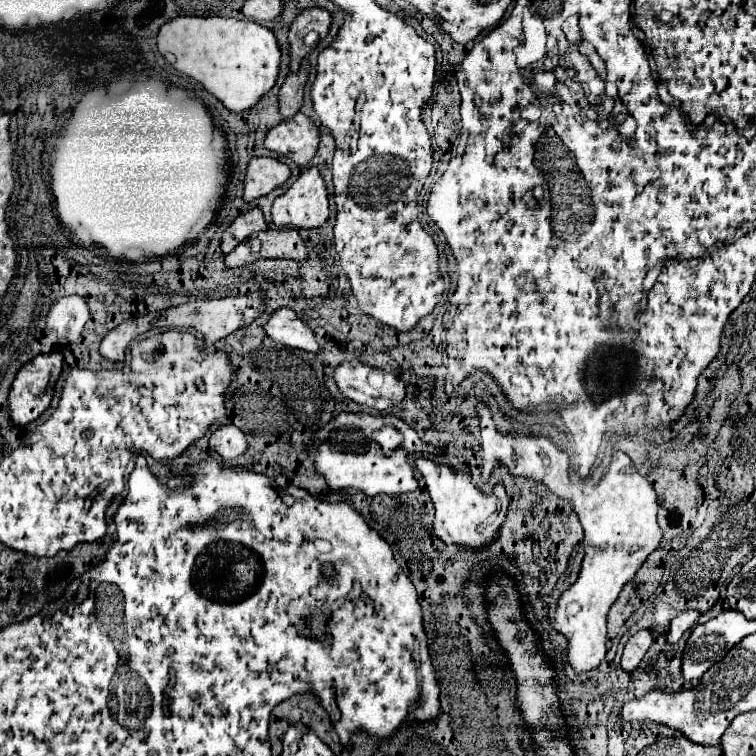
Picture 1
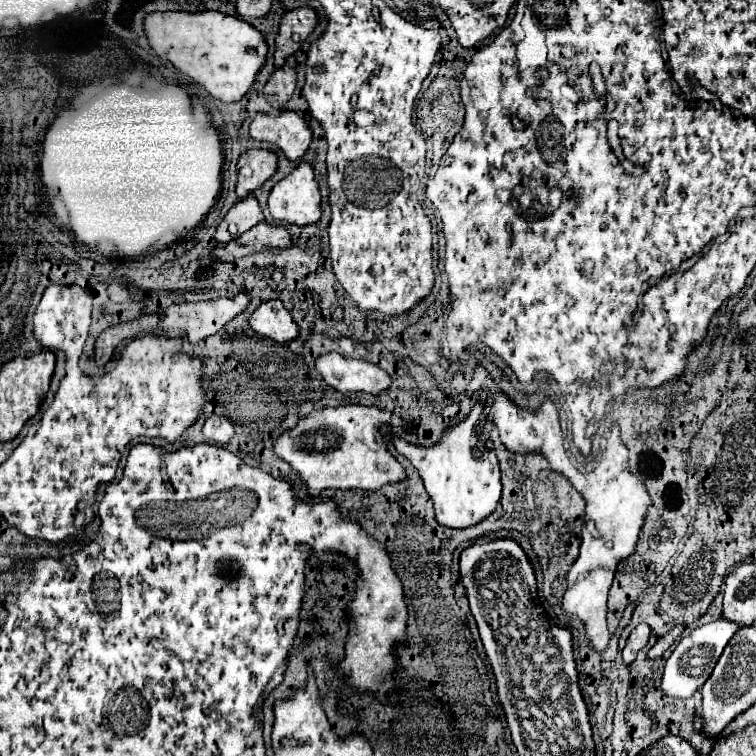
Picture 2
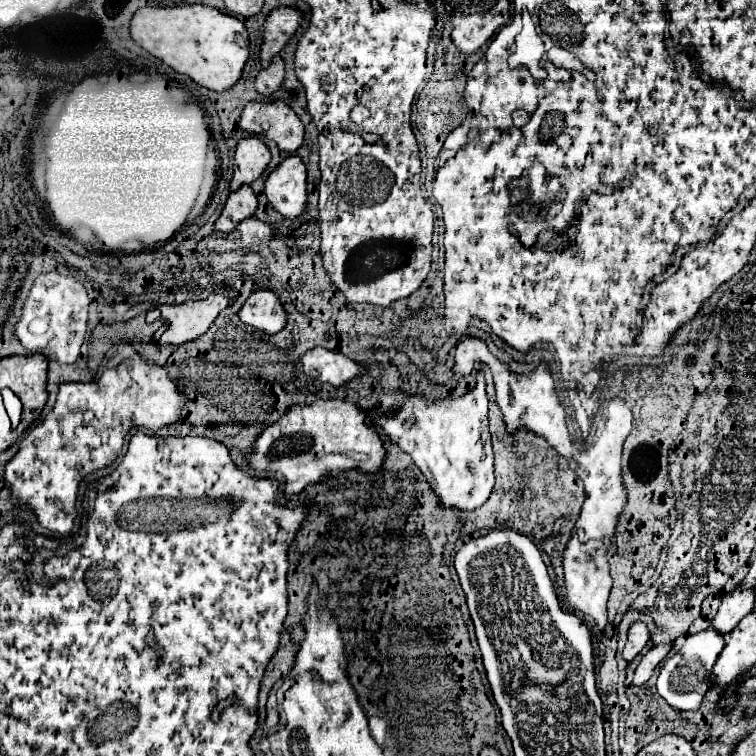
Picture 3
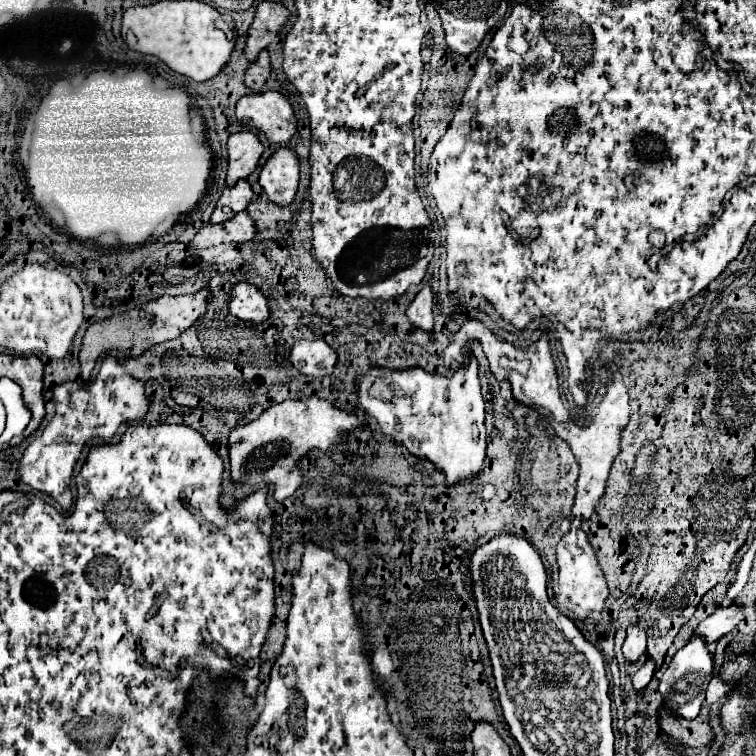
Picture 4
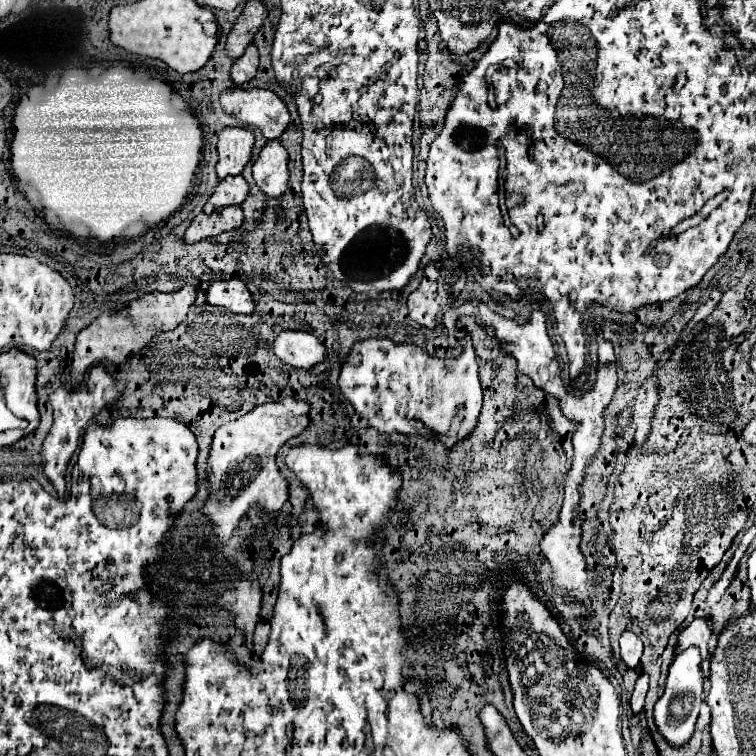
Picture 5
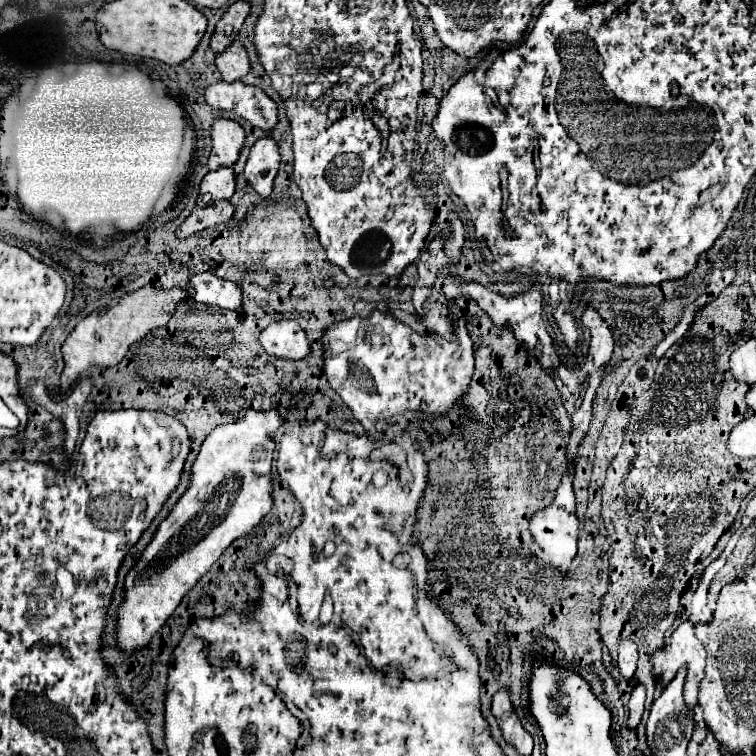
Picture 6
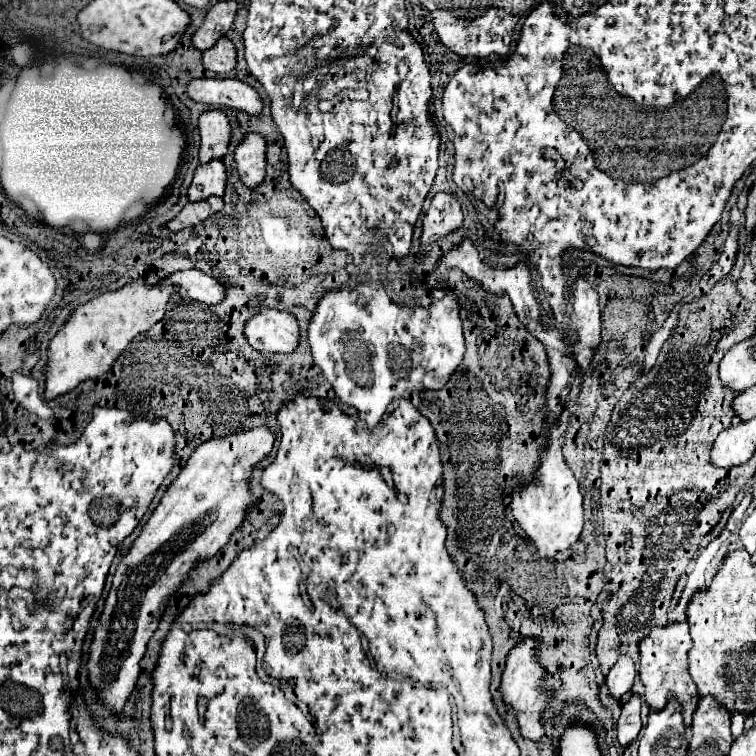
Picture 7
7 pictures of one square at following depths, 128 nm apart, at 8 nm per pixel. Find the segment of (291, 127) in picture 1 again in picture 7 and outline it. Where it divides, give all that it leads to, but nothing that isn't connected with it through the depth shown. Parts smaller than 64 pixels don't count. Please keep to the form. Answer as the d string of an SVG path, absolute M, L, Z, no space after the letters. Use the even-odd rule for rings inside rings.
M198 78L188 84L188 94L196 102L212 106L232 106L250 116L260 116L264 102L260 94L234 78Z

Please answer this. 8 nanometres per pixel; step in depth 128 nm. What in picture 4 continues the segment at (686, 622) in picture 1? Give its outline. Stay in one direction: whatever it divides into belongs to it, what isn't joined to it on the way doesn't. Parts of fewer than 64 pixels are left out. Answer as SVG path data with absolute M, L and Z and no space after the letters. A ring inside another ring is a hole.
M648 658L644 662L644 666L632 676L632 684L634 684L634 690L642 690L654 676L654 662Z

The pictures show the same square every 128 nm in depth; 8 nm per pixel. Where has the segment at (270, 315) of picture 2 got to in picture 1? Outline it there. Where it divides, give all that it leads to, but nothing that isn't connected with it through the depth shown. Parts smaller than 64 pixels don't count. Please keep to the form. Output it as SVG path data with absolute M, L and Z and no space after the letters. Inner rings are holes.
M290 308L276 310L266 322L264 330L276 344L300 348L306 352L320 352L320 344L314 338L314 330L302 322Z

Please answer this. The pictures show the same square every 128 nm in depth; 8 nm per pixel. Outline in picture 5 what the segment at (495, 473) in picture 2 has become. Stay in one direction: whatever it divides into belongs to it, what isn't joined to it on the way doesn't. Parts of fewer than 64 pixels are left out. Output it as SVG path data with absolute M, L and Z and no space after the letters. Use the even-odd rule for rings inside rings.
M388 338L358 342L342 366L338 388L378 432L438 438L446 450L474 432L482 408L478 364L470 338L464 342L462 356L450 360L434 358L412 344L394 346Z

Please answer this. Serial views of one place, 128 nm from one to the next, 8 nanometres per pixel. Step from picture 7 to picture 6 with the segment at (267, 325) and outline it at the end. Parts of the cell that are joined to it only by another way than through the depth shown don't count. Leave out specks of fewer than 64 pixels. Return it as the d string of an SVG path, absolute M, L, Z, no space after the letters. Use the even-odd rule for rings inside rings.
M296 320L272 322L260 334L260 344L268 354L286 360L302 360L310 354L310 342L306 338L306 332Z

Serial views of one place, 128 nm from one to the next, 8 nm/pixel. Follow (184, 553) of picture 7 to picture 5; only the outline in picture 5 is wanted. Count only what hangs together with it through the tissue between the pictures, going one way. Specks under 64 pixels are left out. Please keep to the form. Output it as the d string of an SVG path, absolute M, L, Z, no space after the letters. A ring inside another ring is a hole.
M282 398L280 402L262 404L254 408L250 414L238 418L236 422L228 422L220 430L216 430L214 442L210 448L210 458L208 458L212 472L210 472L210 498L204 506L204 514L214 524L214 534L218 534L220 540L228 540L232 536L240 518L246 516L252 504L260 504L268 512L280 510L284 506L284 502L288 500L288 480L276 466L276 454L290 438L300 436L308 428L310 424L308 414L310 414L308 402L300 402L294 398Z

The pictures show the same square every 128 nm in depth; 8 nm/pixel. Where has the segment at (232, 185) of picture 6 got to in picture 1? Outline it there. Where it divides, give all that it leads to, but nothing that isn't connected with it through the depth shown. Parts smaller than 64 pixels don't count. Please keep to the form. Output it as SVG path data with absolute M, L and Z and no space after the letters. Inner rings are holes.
M252 208L244 214L240 214L232 224L230 228L224 232L222 236L222 252L232 252L240 242L244 242L248 236L256 234L256 232L262 232L262 230L268 230L268 224L264 220L264 214L260 208Z

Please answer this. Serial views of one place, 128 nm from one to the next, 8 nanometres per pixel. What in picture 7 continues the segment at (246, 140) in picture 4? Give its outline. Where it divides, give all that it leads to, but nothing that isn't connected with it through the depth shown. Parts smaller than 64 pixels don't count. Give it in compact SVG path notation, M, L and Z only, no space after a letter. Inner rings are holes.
M208 110L200 116L200 164L208 164L210 160L222 160L228 152L228 144L232 138L232 128L222 110Z

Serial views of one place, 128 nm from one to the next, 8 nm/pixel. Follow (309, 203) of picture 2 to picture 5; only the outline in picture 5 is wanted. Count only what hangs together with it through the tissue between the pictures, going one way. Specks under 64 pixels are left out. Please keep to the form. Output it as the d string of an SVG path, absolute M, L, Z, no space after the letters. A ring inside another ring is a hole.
M278 140L268 142L262 148L260 158L256 160L252 172L258 188L266 196L280 198L288 190L288 178L290 178L288 152L284 150L284 146Z

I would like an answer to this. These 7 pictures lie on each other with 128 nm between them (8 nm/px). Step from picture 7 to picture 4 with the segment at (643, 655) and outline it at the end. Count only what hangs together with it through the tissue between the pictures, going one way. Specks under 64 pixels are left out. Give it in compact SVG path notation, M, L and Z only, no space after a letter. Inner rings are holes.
M724 606L718 608L712 616L708 616L706 620L700 622L700 626L696 628L698 636L704 636L706 644L712 644L716 640L720 640L724 634L728 634L730 630L734 630L734 626L744 618L744 608L742 606Z

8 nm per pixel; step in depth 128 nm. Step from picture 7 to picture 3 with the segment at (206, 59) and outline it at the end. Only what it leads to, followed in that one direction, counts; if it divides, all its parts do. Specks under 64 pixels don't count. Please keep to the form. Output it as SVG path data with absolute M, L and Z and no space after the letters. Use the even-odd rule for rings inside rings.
M276 56L268 68L264 68L256 78L256 90L266 90L266 94L274 94L284 80L284 60Z

